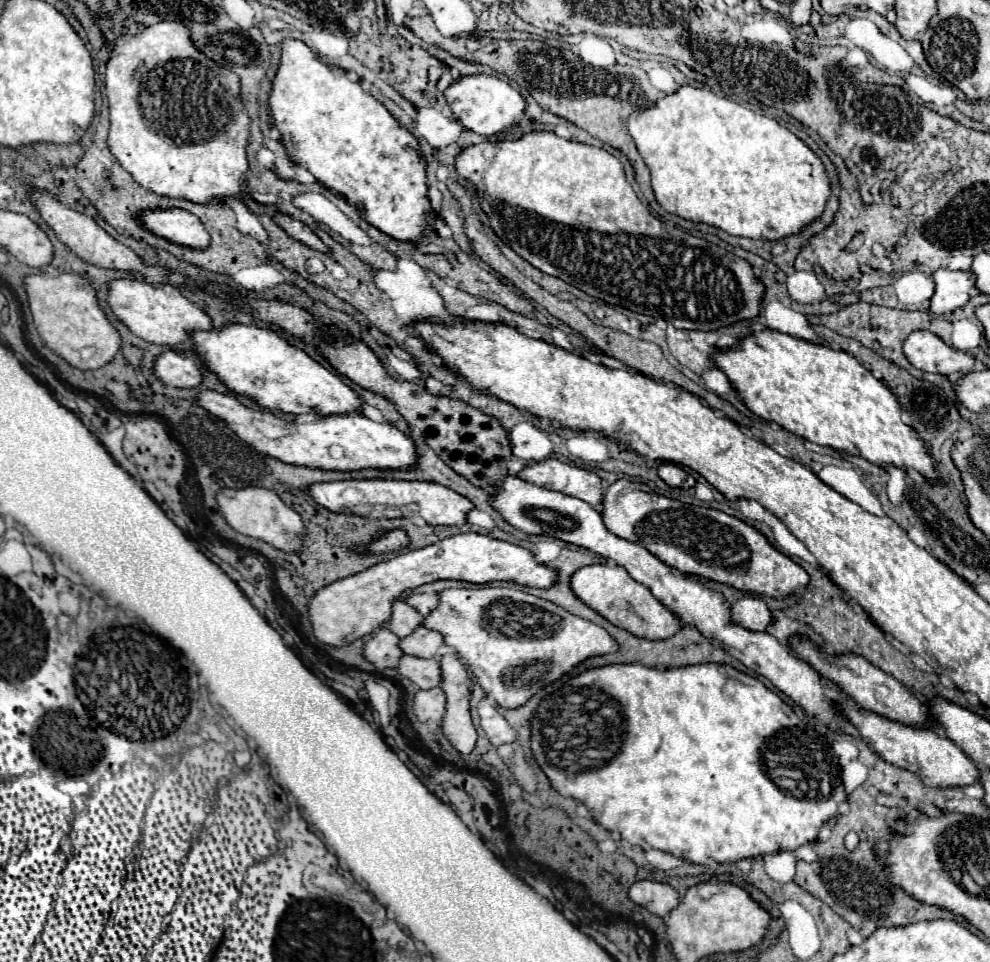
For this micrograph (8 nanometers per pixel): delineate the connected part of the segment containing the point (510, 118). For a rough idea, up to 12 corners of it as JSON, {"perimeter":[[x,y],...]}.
{"perimeter":[[490,75],[446,91],[454,117],[492,137],[524,117],[524,97]]}

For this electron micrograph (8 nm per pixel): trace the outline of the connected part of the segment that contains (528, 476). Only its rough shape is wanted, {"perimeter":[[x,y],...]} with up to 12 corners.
{"perimeter":[[558,459],[518,475],[602,509],[606,489],[594,471]]}

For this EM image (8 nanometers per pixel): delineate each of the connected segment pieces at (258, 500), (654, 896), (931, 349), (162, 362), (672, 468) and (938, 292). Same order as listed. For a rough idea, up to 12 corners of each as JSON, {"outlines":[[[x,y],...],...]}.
{"outlines":[[[264,487],[216,493],[226,523],[290,553],[300,515]],[[636,881],[630,901],[654,915],[668,915],[678,893],[668,883]],[[912,331],[902,351],[922,371],[968,373],[974,357],[932,331]],[[164,351],[154,375],[170,387],[198,387],[190,351]],[[662,463],[658,475],[670,487],[690,489],[696,479],[674,463]],[[972,271],[932,273],[936,315],[964,307],[974,287]]]}

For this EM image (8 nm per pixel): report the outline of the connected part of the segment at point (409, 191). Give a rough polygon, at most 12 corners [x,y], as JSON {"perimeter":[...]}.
{"perimeter":[[298,39],[268,97],[288,157],[416,241],[426,161],[388,109]]}

